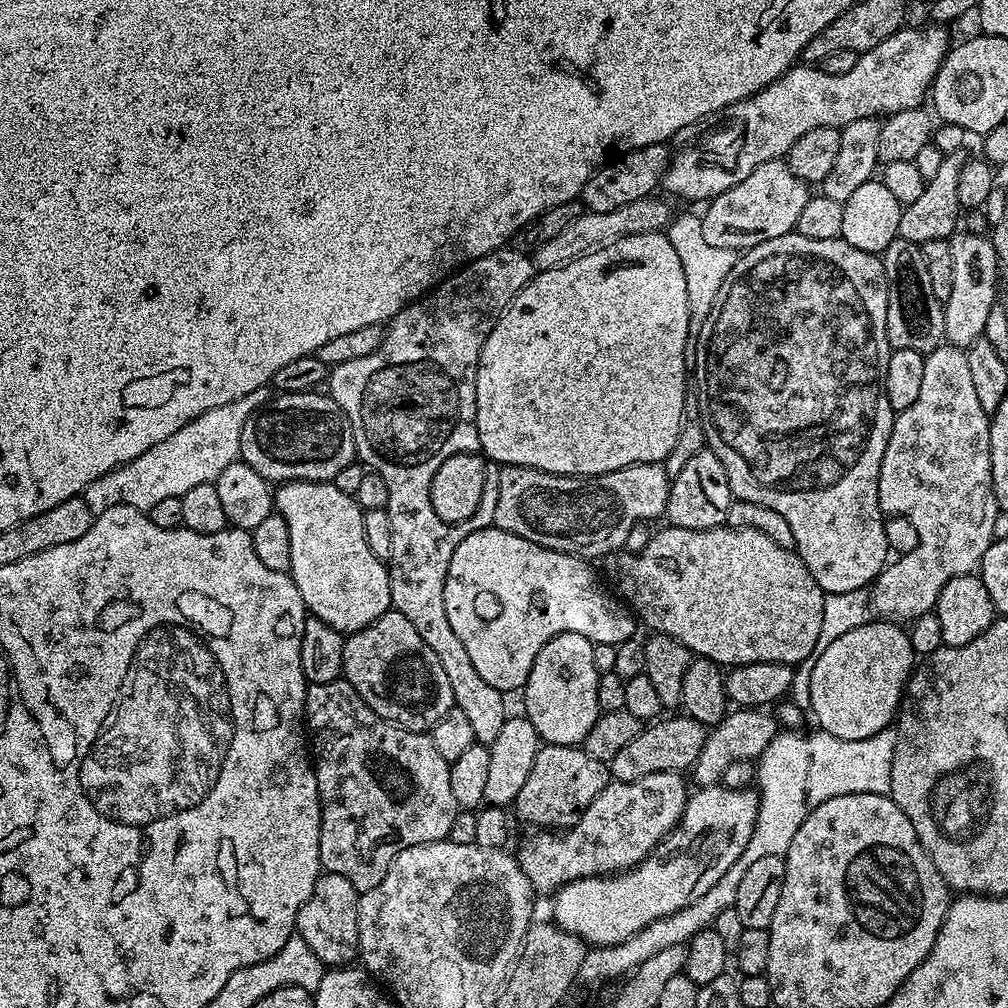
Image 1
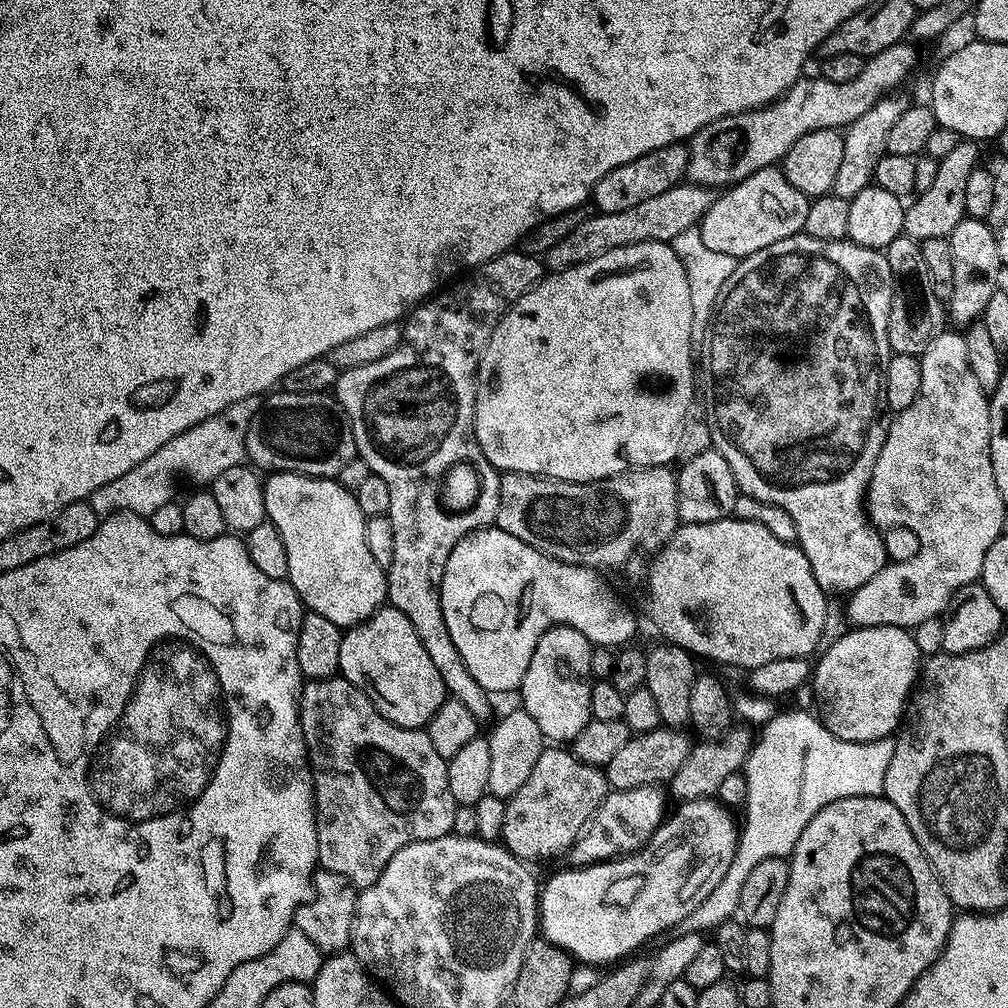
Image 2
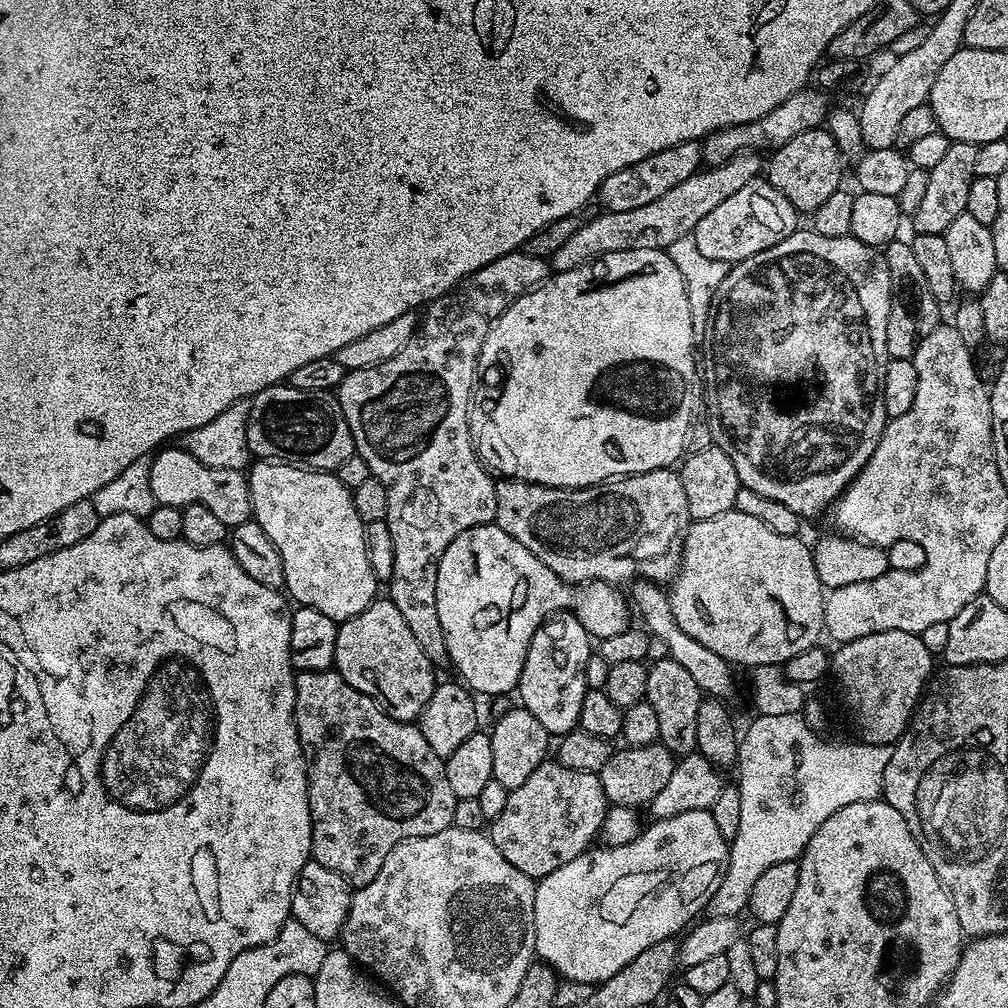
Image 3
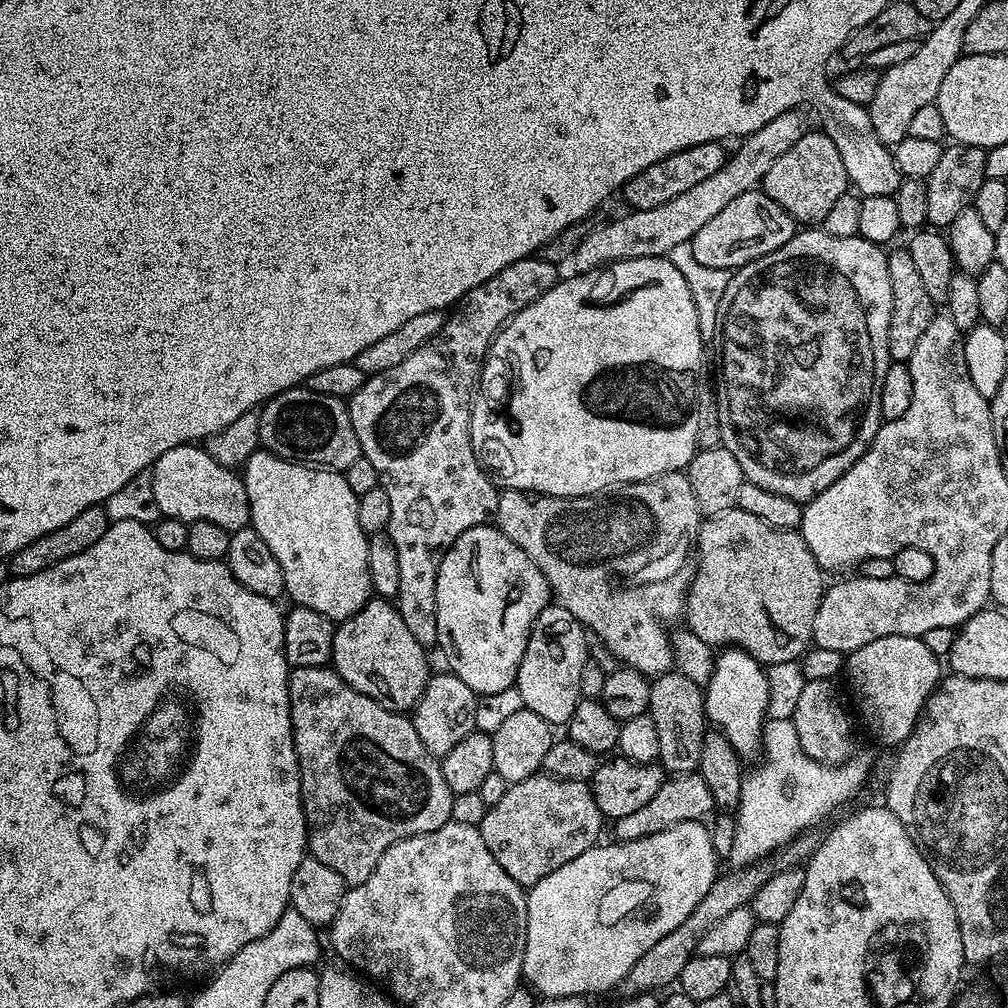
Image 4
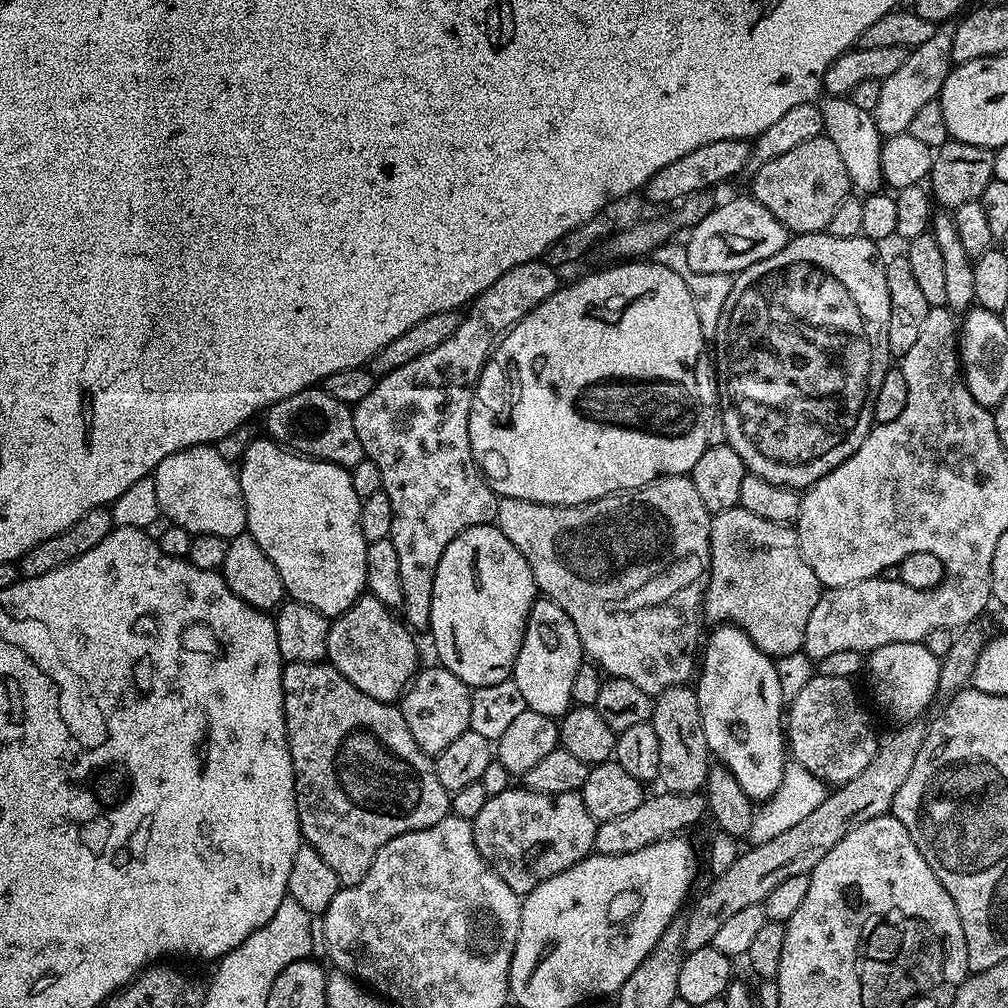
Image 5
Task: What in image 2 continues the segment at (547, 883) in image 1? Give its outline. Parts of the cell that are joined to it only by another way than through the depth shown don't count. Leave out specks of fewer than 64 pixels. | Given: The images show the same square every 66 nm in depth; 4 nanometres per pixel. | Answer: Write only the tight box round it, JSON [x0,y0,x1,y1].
[571,784,666,866]

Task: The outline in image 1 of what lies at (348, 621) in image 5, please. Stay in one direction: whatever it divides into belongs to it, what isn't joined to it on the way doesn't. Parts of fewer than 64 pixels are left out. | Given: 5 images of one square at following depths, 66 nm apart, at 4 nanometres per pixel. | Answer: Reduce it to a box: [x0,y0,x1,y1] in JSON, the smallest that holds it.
[342,610,456,733]

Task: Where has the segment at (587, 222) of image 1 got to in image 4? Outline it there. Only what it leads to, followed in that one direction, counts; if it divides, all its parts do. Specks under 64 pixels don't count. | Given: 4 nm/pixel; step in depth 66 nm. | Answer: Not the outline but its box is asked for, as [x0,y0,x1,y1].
[558,106,810,279]

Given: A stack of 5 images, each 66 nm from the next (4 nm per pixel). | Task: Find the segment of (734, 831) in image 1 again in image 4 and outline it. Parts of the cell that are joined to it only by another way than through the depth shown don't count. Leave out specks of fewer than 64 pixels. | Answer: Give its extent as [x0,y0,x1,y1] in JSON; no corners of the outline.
[520,820,718,1000]

